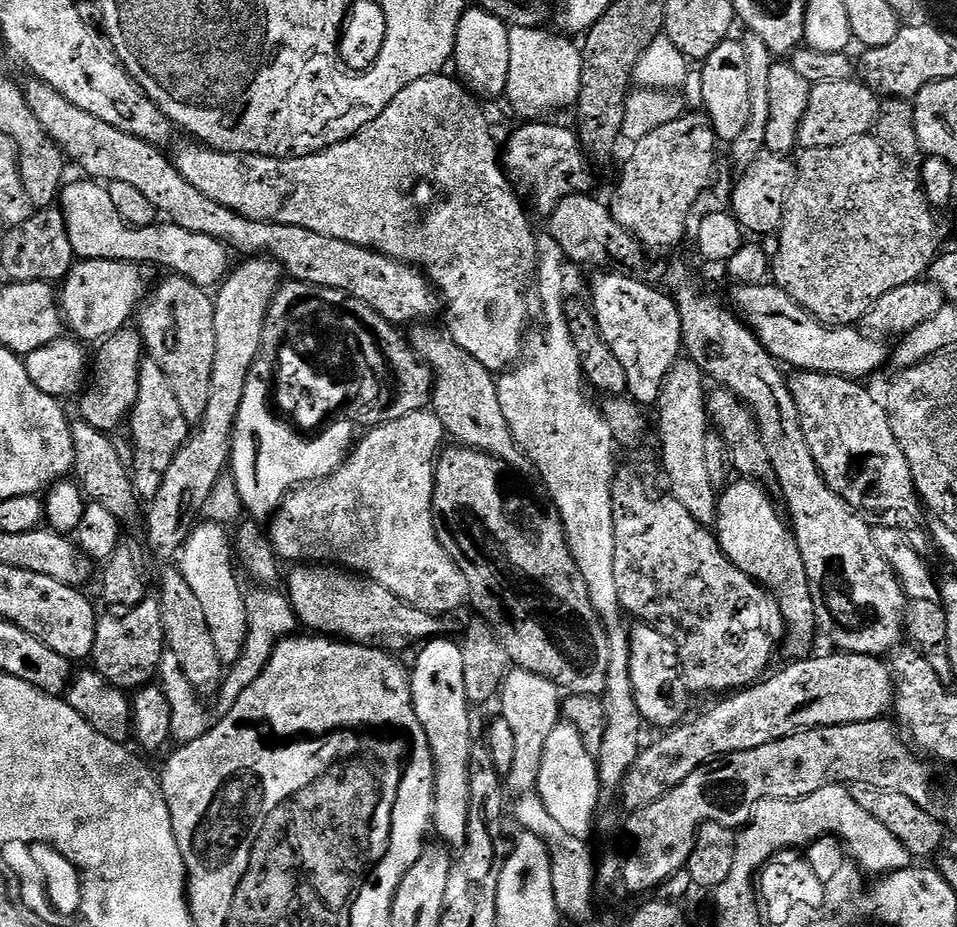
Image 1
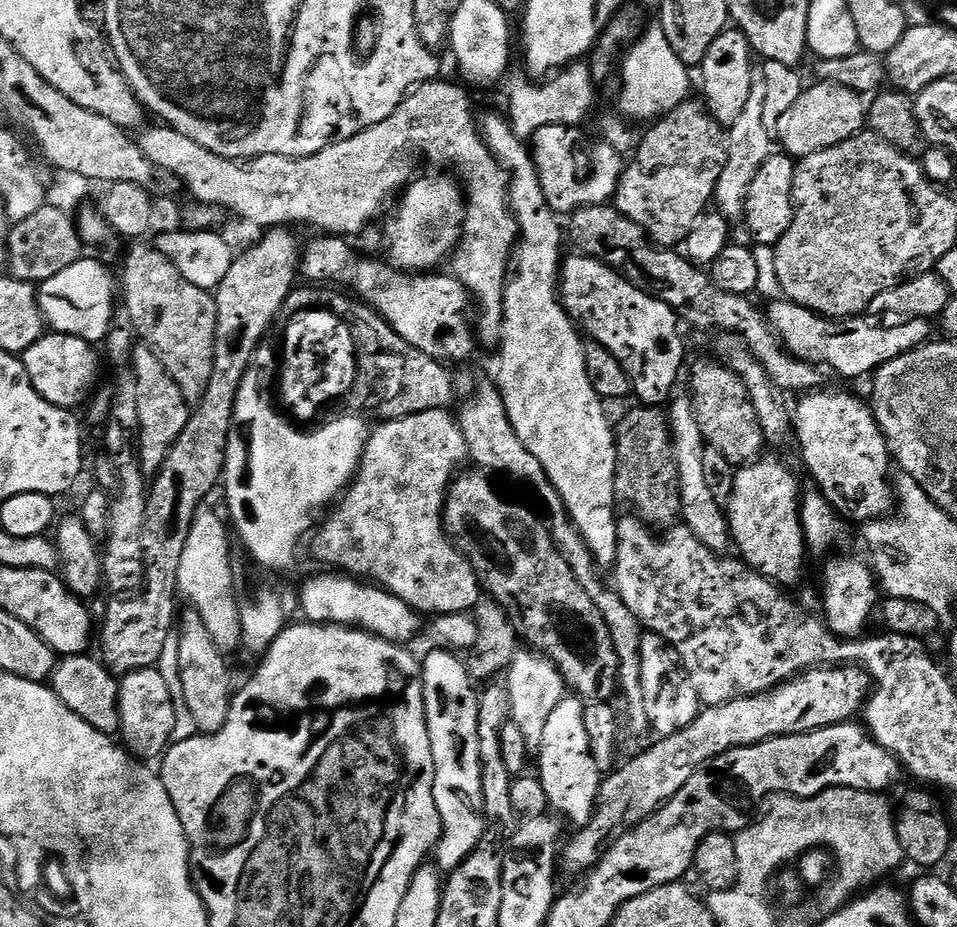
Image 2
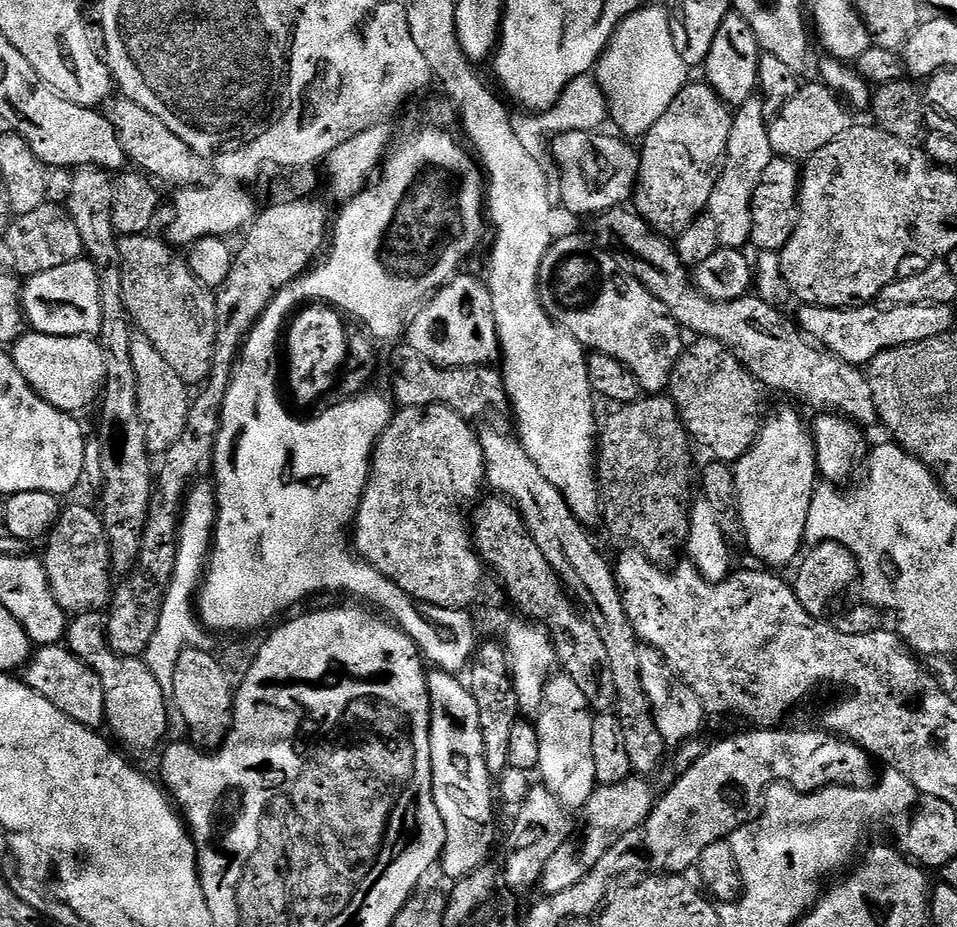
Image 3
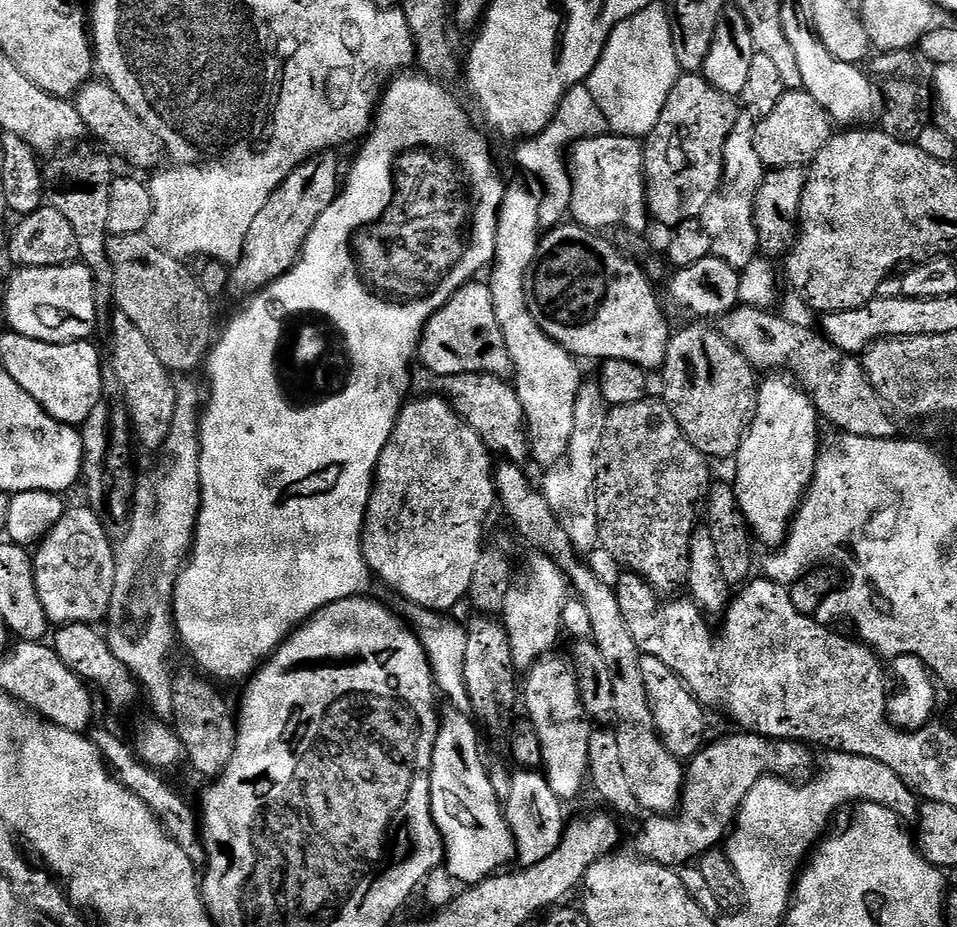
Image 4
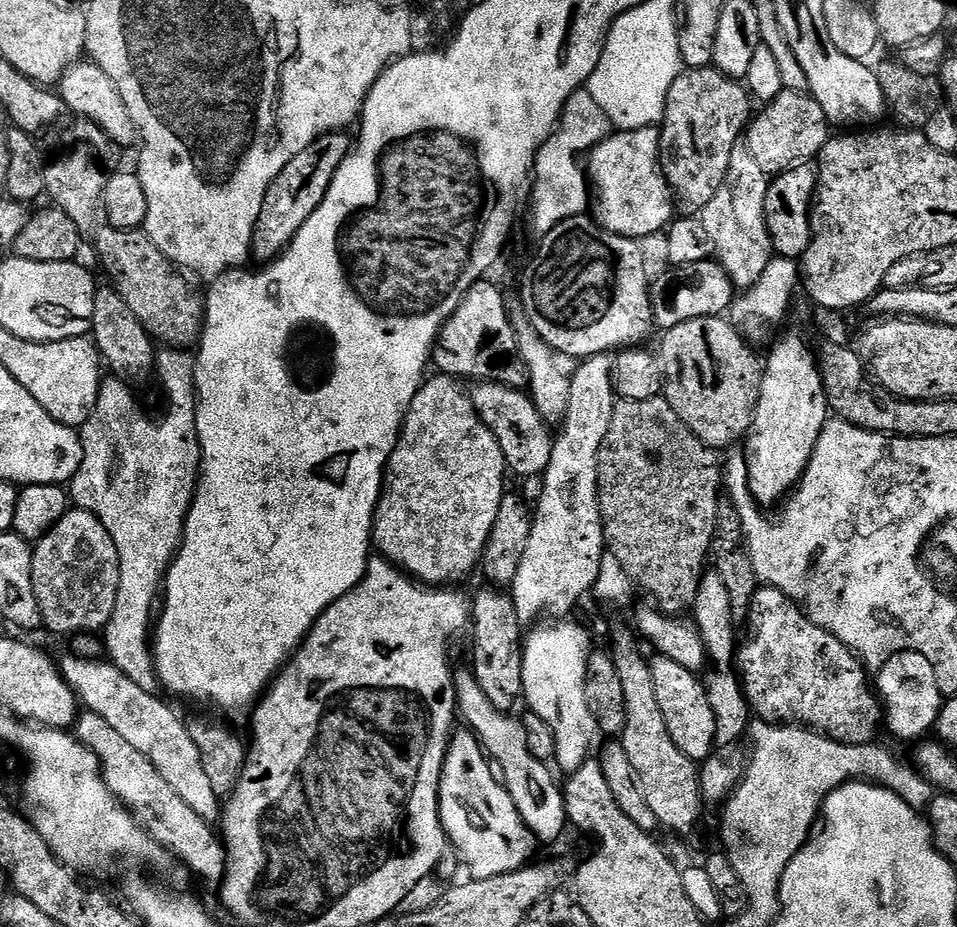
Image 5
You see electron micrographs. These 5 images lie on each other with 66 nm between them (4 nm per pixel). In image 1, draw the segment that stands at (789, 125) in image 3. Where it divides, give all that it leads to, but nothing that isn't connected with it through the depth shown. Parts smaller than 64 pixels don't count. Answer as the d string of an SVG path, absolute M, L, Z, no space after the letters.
M853 78L842 82L822 82L813 84L810 102L798 130L798 144L801 149L829 148L854 142L869 135L876 127L880 113L881 97L867 84Z

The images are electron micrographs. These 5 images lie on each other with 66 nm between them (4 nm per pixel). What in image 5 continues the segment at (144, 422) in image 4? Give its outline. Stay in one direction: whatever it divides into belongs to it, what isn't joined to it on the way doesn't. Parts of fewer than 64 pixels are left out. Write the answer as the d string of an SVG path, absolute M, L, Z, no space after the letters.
M111 286L97 287L94 298L94 314L92 315L91 339L96 345L103 363L113 368L117 377L125 381L140 380L143 376L152 376L156 363L157 353L152 352L154 341L148 335L148 331L134 318L134 310L122 302L122 298L117 294L115 288Z

